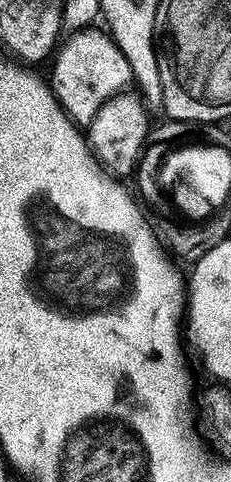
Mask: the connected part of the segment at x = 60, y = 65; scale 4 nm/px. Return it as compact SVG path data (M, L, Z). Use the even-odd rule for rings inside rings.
M89 25L81 31L73 31L63 40L55 52L52 63L52 79L50 86L53 95L60 103L62 110L69 115L73 123L88 125L104 102L123 92L133 82L132 70L126 57L118 49L116 42L107 30L95 31Z

